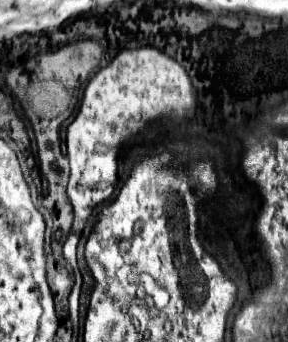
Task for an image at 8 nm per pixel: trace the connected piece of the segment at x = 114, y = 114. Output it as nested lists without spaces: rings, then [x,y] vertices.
[[[153,47],[119,53],[107,67],[91,77],[83,91],[81,107],[67,127],[67,159],[71,165],[67,195],[73,205],[75,221],[63,245],[63,257],[77,273],[75,247],[93,207],[113,195],[117,183],[117,151],[125,139],[143,129],[149,119],[157,117],[193,117],[195,95],[187,71],[171,57]]]

